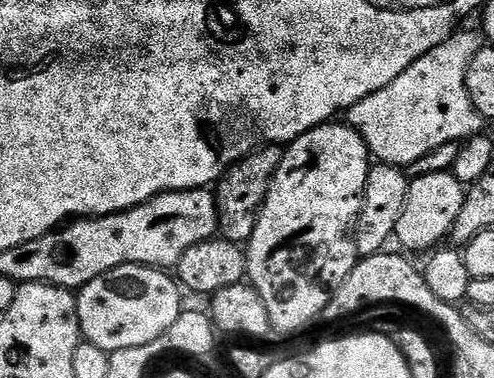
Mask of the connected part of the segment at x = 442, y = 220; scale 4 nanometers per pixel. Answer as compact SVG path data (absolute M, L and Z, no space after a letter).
M453 171L413 177L408 190L408 202L404 202L404 214L400 214L400 222L396 222L394 240L402 243L407 253L429 253L437 249L449 237L452 226L456 226L456 218L460 215L460 206L464 206L465 197L466 188L456 179Z

